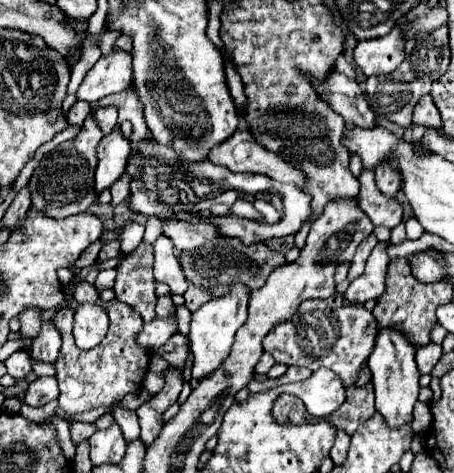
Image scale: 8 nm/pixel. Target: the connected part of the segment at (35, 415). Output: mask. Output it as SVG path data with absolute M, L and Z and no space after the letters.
M22 400L21 408L19 413L26 419L39 423L44 419L50 418L56 415L58 401L53 400L47 403L45 406L34 408L25 404Z

